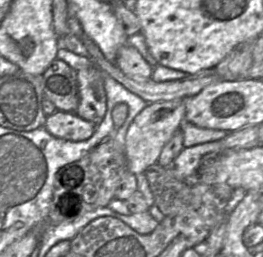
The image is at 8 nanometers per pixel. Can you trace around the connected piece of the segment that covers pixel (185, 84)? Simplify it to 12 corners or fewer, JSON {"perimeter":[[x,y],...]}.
{"perimeter":[[87,34],[80,40],[114,80],[149,104],[187,98],[223,81],[214,68],[185,79],[132,79]]}

